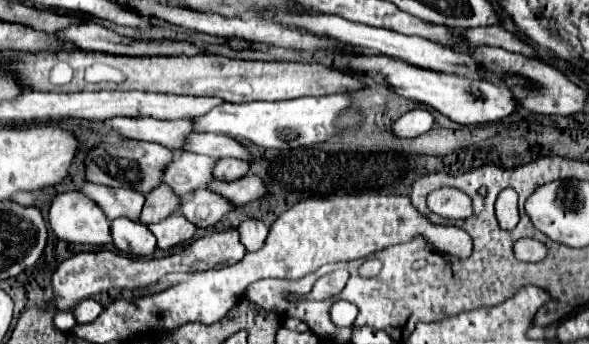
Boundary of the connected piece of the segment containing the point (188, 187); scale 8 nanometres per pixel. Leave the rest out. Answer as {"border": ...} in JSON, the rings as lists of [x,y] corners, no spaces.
{"border":[[[183,153],[175,155],[173,163],[163,173],[163,183],[167,183],[179,197],[189,197],[197,189],[207,189],[207,185],[215,179],[215,159],[199,153]]]}

